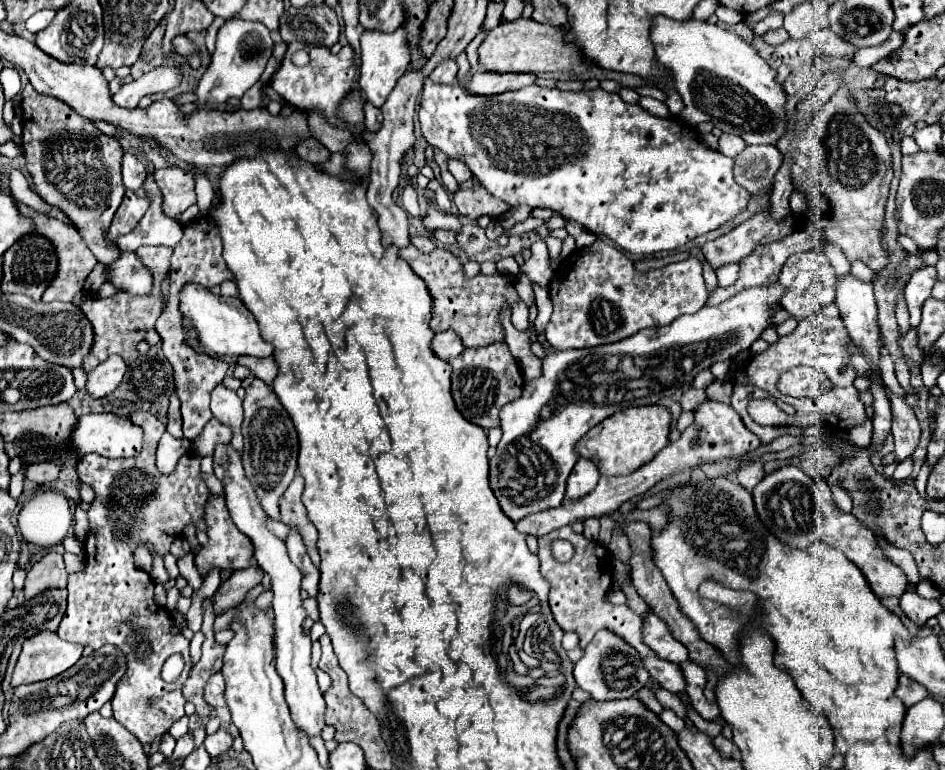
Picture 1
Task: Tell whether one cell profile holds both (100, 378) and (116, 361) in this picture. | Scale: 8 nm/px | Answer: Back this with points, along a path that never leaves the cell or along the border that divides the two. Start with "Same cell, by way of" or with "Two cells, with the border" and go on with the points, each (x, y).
Same cell, by way of (109, 372)

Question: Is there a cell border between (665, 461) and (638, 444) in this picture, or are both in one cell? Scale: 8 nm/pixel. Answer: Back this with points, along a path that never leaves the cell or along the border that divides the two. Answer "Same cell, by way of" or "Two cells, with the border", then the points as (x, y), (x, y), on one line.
Two cells, with the border (601, 475), (610, 477), (631, 474), (644, 466), (644, 464), (650, 462), (650, 460), (653, 460), (658, 455), (658, 452), (661, 452), (671, 442)

